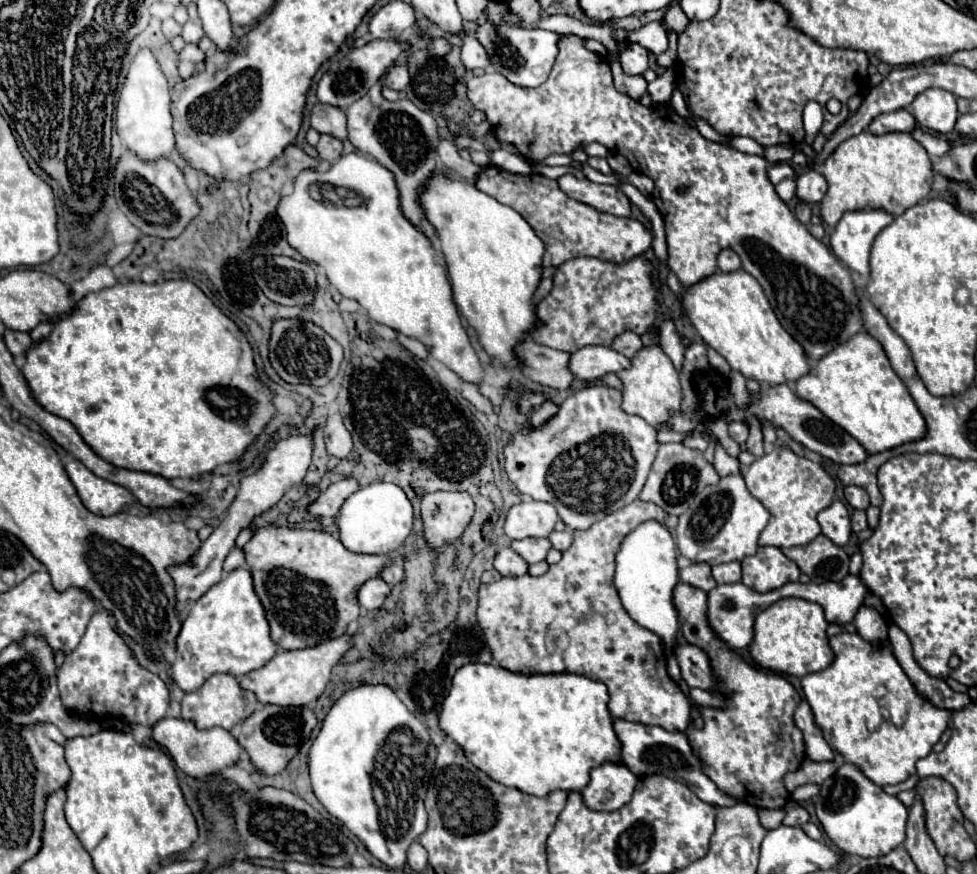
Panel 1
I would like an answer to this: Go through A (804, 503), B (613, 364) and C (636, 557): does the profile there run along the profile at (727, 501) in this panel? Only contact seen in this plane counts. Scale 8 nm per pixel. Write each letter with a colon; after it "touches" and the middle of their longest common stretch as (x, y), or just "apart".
A: touches (760, 502)
B: apart
C: touches (675, 542)

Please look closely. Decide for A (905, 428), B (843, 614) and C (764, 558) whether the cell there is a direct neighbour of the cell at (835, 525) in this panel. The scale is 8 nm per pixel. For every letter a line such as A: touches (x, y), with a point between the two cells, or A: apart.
A: apart
B: apart
C: apart

